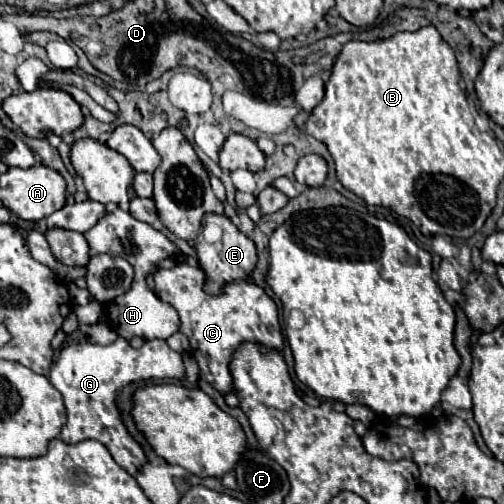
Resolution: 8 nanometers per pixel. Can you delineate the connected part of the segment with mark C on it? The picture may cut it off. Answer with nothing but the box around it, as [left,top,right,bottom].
[154,264,282,396]

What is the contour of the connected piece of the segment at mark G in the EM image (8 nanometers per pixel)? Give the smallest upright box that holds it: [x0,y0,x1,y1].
[48,338,184,476]

